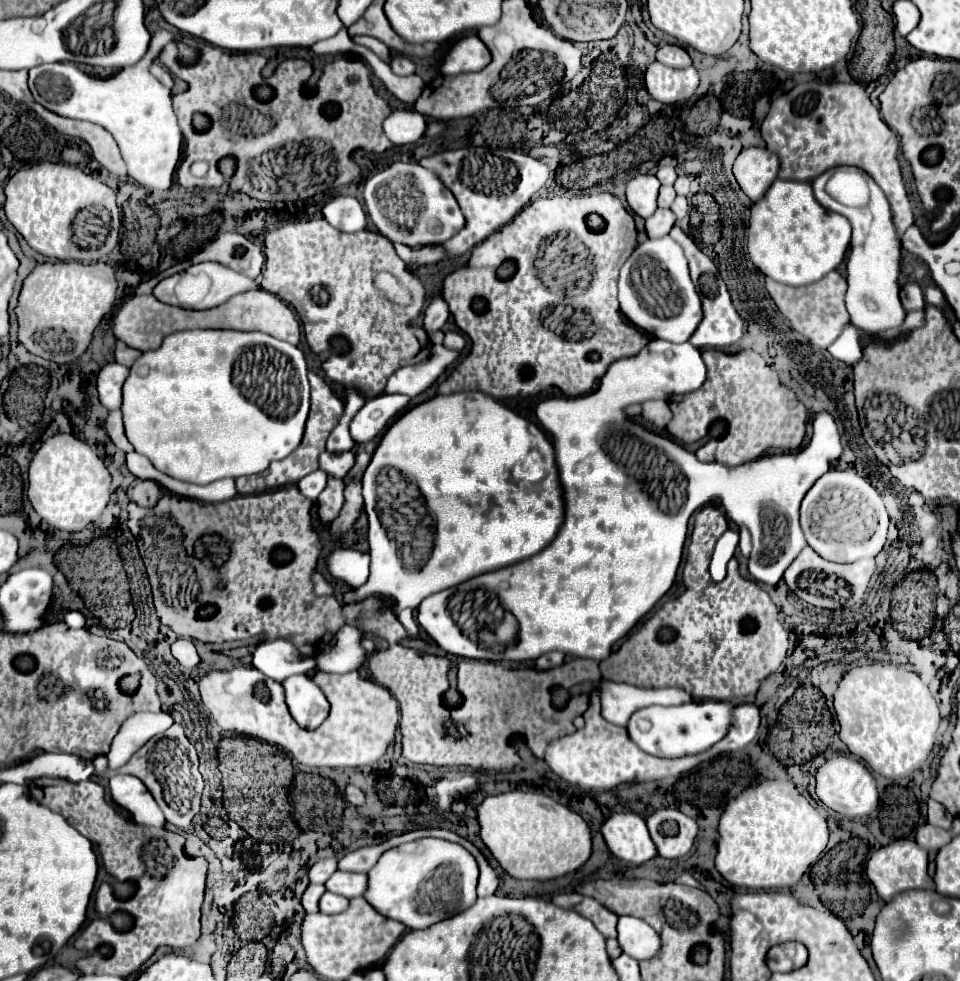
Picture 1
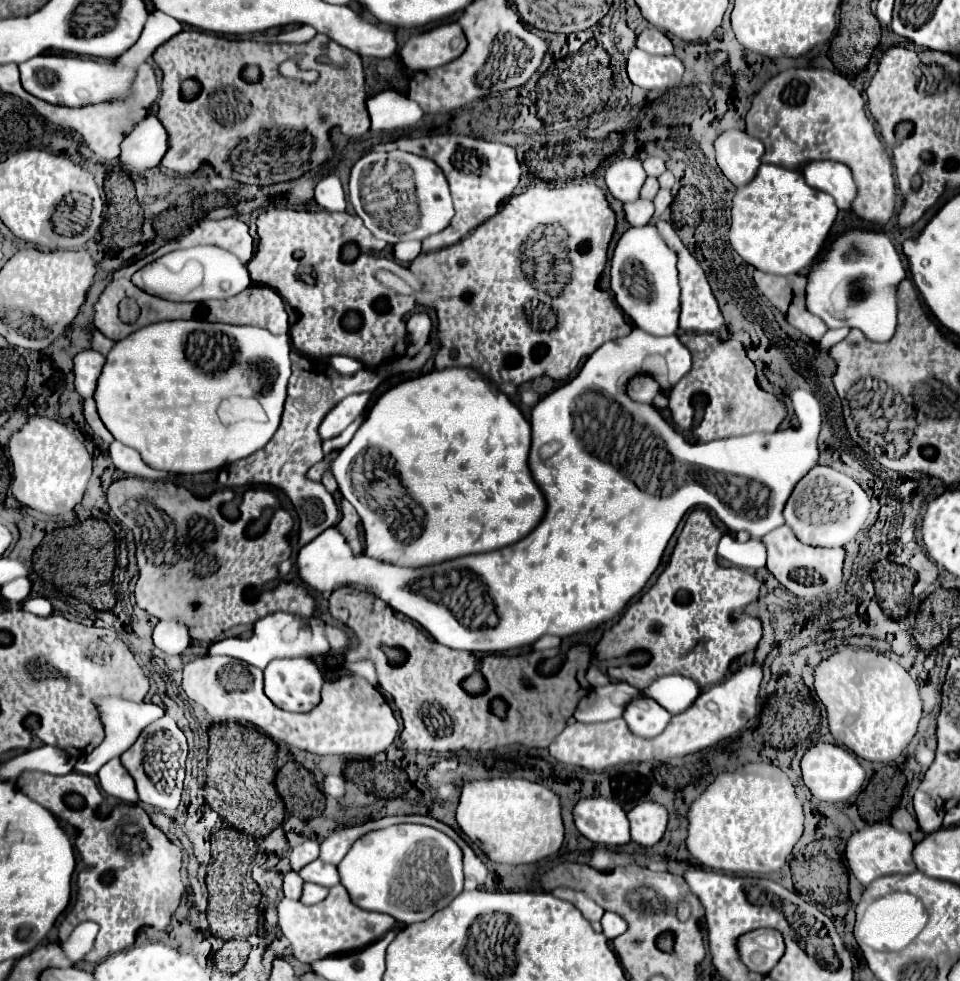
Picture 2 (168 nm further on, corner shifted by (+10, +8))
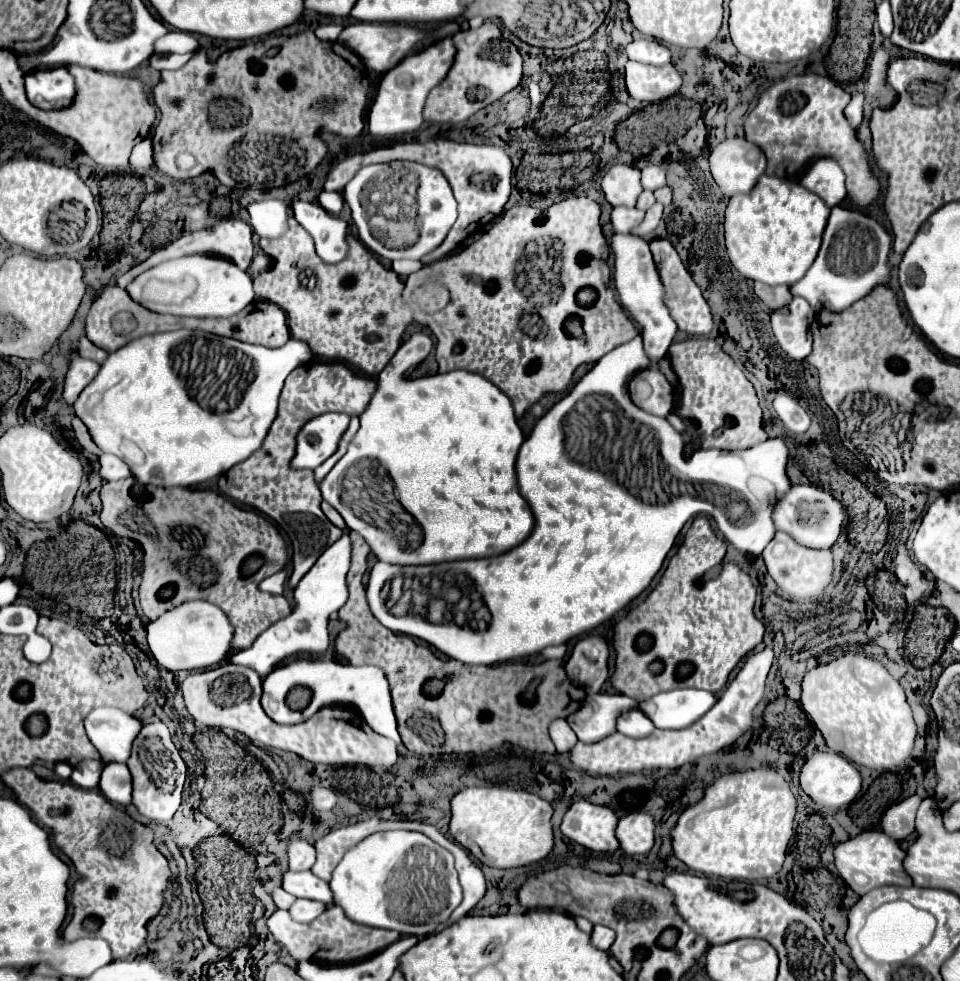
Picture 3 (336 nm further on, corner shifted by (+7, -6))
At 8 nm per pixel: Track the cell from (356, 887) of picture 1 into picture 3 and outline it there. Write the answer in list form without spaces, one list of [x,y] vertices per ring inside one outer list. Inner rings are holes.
[[[286,872],[282,880],[282,888],[296,898],[310,898],[320,900],[324,904],[332,904],[332,890],[330,884],[318,876],[308,872]]]

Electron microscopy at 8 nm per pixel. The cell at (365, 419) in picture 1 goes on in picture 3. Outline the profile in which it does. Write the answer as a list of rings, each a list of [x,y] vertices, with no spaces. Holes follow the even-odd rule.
[[[328,412],[312,418],[300,430],[296,458],[292,460],[292,466],[310,470],[320,466],[326,458],[332,456],[332,452],[338,450],[340,438],[346,432],[348,424],[350,424],[348,414]]]

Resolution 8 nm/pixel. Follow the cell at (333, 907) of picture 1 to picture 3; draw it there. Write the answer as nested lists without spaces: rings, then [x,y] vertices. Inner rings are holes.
[[[296,900],[290,908],[290,914],[296,922],[312,922],[324,910],[326,910],[326,904],[320,904],[316,900]]]

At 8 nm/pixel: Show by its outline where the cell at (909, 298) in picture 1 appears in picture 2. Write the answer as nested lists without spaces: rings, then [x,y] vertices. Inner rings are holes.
[[[845,230],[835,240],[825,244],[825,250],[819,254],[819,260],[809,268],[805,306],[807,306],[807,310],[811,310],[819,318],[823,318],[829,328],[843,328],[843,326],[859,328],[869,340],[887,342],[895,332],[895,324],[897,324],[895,292],[897,292],[897,284],[903,278],[905,278],[903,264],[887,234],[875,232],[875,230]]]

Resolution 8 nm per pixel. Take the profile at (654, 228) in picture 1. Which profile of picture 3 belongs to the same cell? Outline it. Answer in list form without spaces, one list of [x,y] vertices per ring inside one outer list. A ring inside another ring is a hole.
[[[614,208],[612,210],[612,226],[618,234],[630,234],[644,220],[644,212],[638,208]]]

